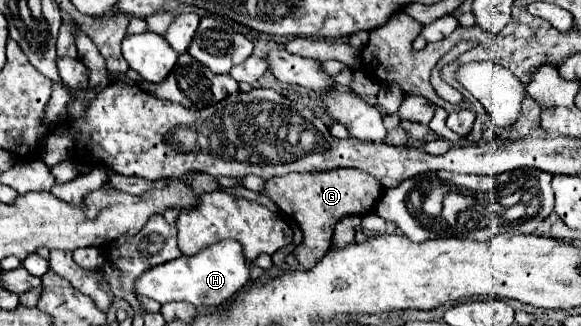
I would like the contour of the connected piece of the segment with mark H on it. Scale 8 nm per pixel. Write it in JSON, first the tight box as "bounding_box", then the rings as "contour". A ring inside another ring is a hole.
{"bounding_box":[135,240,251,308],"contour":[[[221,240],[197,252],[195,256],[179,256],[173,262],[165,262],[161,266],[151,268],[137,280],[135,288],[139,294],[149,296],[161,304],[185,300],[197,308],[217,308],[243,286],[247,286],[249,280],[251,280],[249,262],[245,260],[241,244],[237,240]]]}

